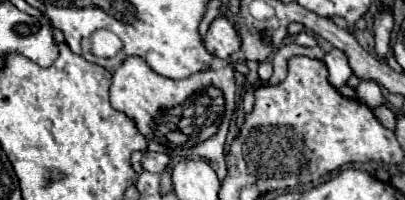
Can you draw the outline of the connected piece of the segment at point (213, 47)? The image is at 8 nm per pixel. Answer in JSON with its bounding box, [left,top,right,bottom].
[204,16,240,60]

